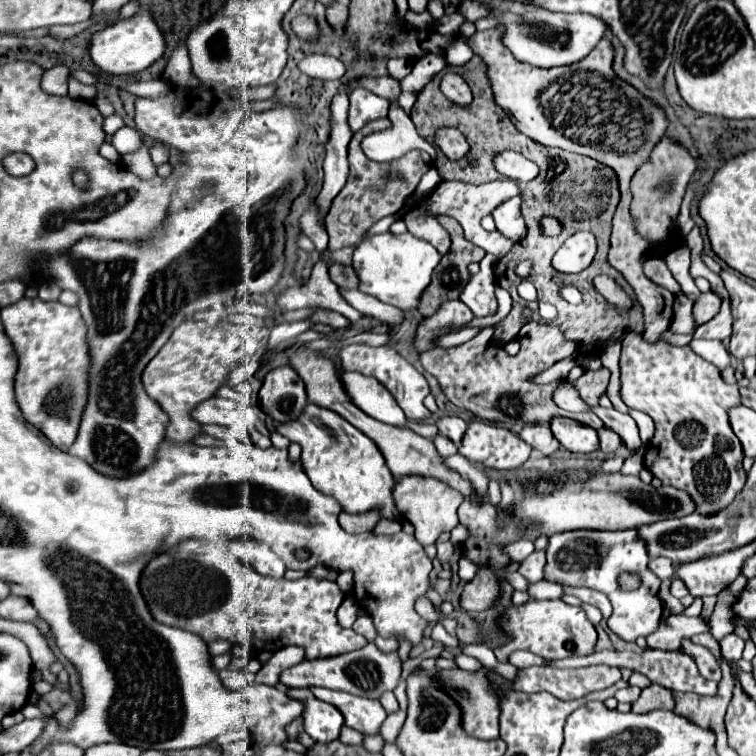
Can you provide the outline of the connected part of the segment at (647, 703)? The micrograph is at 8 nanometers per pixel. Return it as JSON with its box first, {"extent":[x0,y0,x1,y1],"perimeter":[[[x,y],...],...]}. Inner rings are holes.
{"extent":[632,685,674,713],"perimeter":[[[648,685],[632,705],[634,713],[650,713],[654,709],[674,709],[674,693],[662,685]]]}

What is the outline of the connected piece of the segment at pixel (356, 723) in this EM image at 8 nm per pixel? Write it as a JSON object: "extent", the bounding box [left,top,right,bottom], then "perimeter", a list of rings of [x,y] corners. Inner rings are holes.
{"extent":[312,687,386,735],"perimeter":[[[314,687],[312,693],[318,699],[334,705],[344,715],[344,725],[360,733],[370,733],[370,735],[380,733],[380,725],[386,719],[386,711],[380,705],[380,701],[358,697],[346,691],[332,691],[324,687]]]}

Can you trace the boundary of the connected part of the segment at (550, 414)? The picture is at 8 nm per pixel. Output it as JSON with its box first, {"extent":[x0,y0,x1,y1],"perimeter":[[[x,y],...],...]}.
{"extent":[420,321,604,429],"perimeter":[[[529,321],[520,329],[520,351],[518,355],[510,357],[500,343],[491,341],[494,333],[493,327],[486,327],[479,332],[476,339],[450,347],[450,349],[432,349],[428,353],[420,355],[420,361],[428,373],[432,373],[444,395],[462,409],[472,411],[484,421],[496,423],[496,425],[512,425],[512,423],[548,423],[550,419],[558,415],[572,417],[592,429],[602,429],[604,423],[592,415],[592,413],[568,413],[562,411],[552,401],[552,391],[562,381],[558,380],[550,385],[538,385],[528,381],[532,375],[546,371],[556,361],[568,357],[572,349],[576,349],[574,341],[568,341],[564,333],[548,323],[536,323]]]}

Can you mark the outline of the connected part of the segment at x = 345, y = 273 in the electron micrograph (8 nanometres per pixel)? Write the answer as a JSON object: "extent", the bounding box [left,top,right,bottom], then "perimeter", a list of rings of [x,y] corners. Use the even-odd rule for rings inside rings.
{"extent":[330,263,358,289],"perimeter":[[[332,263],[330,265],[330,279],[340,288],[350,289],[358,287],[354,269],[348,267],[348,265],[342,265],[342,263]]]}

